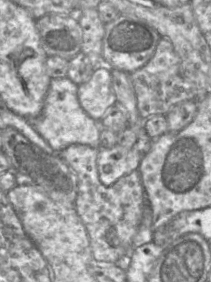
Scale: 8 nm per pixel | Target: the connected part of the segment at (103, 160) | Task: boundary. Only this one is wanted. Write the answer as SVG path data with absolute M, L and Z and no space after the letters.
M120 145L100 148L97 155L97 169L100 181L108 186L122 176L138 170L144 154Z

